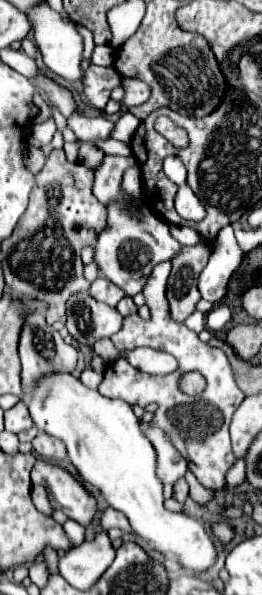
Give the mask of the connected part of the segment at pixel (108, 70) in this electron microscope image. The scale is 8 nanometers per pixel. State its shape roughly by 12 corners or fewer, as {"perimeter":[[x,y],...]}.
{"perimeter":[[90,63],[82,93],[96,109],[104,109],[120,75],[112,67]]}

